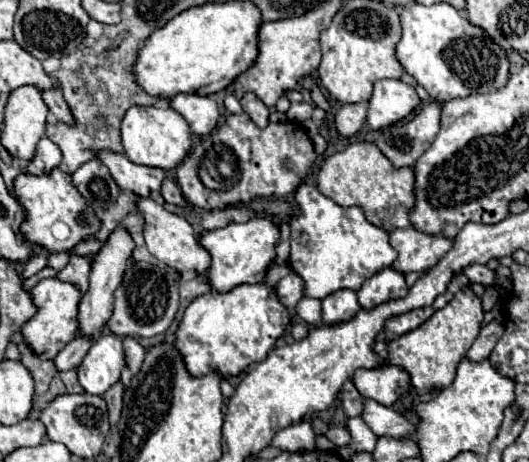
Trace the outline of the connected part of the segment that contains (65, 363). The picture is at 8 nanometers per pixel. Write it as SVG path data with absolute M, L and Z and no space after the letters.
M80 335L74 337L74 339L54 357L54 367L56 367L58 371L76 369L76 367L82 363L82 359L84 359L84 355L88 353L88 349L90 349L92 343L94 343L94 339L88 341L88 339L80 337Z

